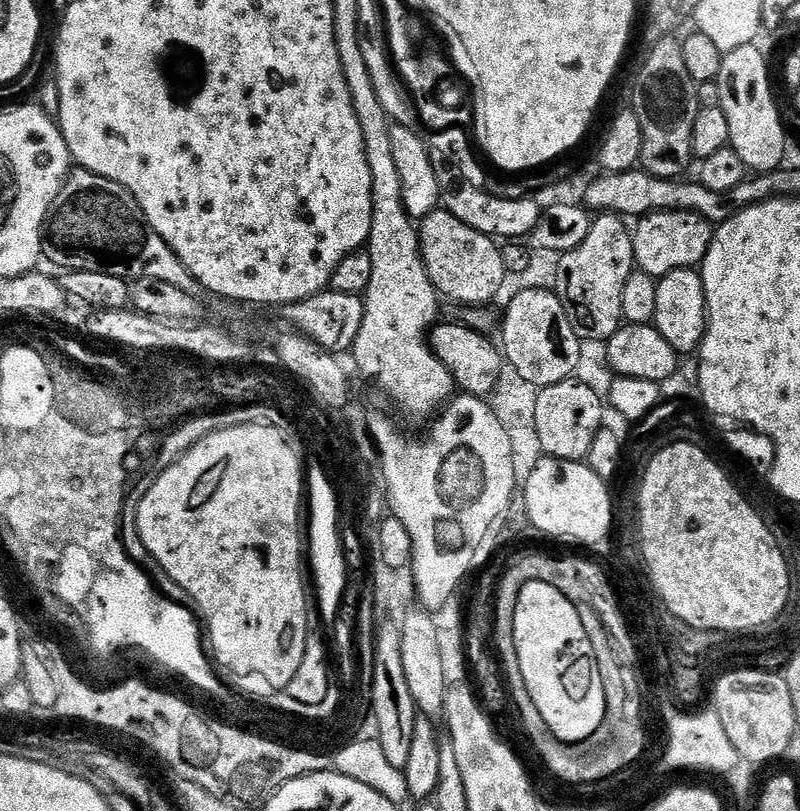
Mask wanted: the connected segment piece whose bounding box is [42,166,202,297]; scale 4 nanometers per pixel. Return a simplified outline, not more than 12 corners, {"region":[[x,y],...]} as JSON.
{"region":[[79,166],[42,256],[60,270],[202,292],[118,182]]}

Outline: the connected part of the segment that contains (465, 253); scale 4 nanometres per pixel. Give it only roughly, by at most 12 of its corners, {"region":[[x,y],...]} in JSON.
{"region":[[454,214],[419,221],[424,269],[445,301],[488,306],[501,245]]}

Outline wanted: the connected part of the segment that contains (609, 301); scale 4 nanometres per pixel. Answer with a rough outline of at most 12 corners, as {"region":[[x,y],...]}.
{"region":[[600,214],[556,264],[556,297],[581,342],[622,327],[632,232]]}

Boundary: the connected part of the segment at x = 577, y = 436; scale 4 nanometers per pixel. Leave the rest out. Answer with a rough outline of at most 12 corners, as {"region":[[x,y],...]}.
{"region":[[569,378],[538,391],[545,457],[583,461],[606,404]]}

